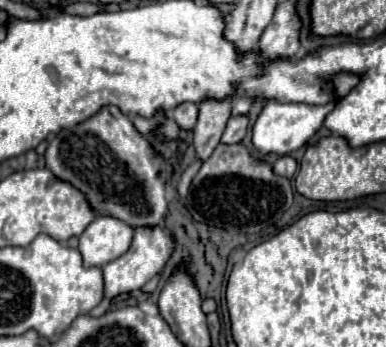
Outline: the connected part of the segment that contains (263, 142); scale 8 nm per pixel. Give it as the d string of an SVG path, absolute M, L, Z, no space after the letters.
M269 100L263 112L259 114L257 122L253 124L253 144L263 152L275 152L275 154L291 154L293 150L305 146L317 130L325 122L325 114L333 110L333 102L327 104L301 104L301 102L279 102Z

